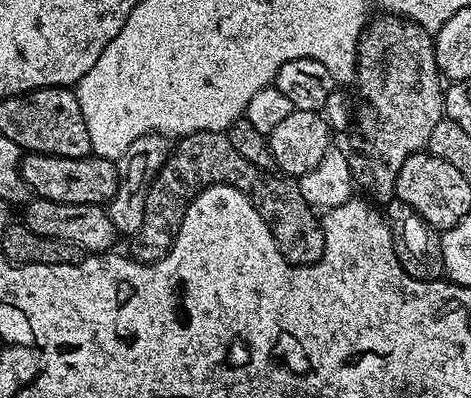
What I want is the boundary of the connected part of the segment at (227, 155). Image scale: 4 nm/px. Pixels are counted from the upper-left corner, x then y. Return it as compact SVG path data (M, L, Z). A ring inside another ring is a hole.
M192 132L177 144L180 145L171 149L168 160L148 188L142 226L130 240L131 259L139 264L152 264L164 257L172 249L182 218L200 189L209 184L229 184L250 198L266 226L270 226L270 234L274 234L280 252L291 264L319 262L324 253L324 225L312 205L302 198L302 190L295 179L275 171L263 172L258 166L246 162L222 132Z

